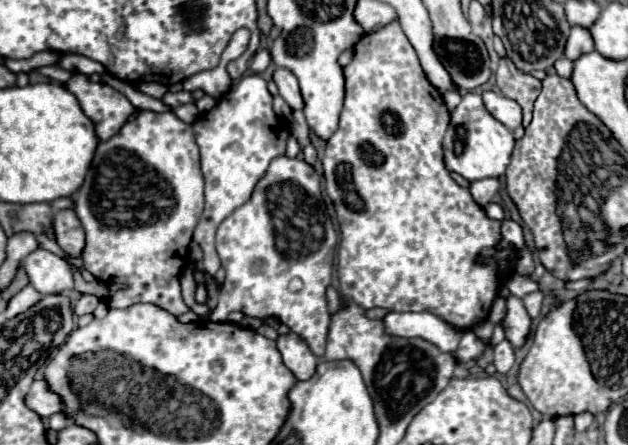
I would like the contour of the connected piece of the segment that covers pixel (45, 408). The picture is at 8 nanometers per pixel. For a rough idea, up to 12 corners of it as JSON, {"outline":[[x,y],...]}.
{"outline":[[36,380],[26,404],[44,416],[64,412],[62,398]]}

